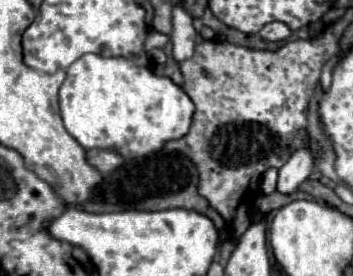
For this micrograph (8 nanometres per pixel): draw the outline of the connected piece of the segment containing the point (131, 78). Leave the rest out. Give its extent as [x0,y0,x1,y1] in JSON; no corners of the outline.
[60,54,194,158]

